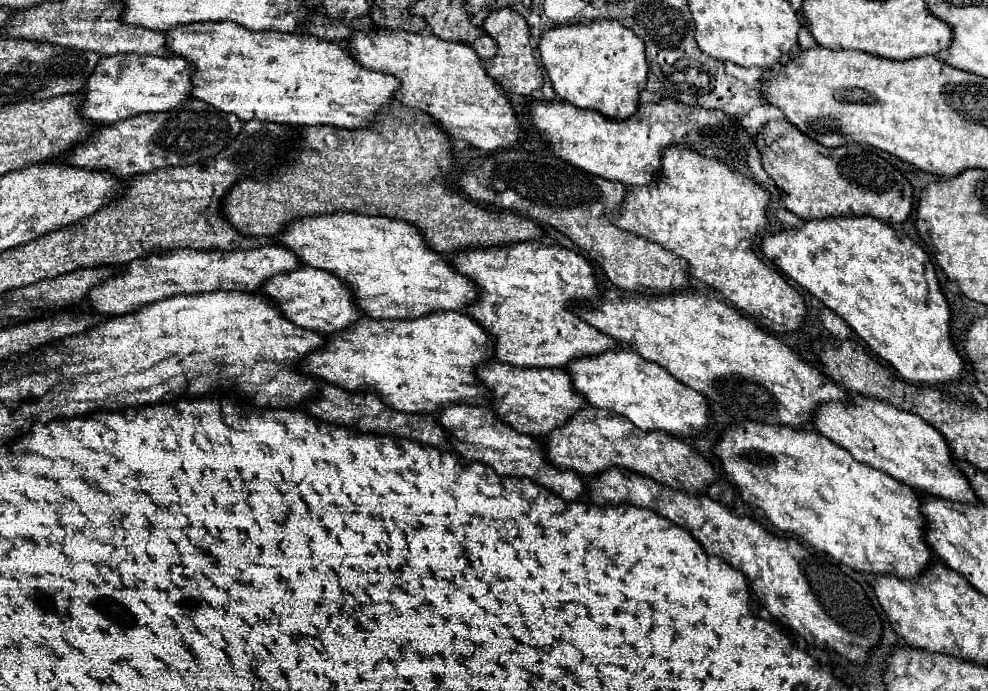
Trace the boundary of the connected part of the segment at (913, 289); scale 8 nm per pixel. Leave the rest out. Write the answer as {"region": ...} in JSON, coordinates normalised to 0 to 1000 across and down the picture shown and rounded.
{"region":[[[880,313],[837,315],[819,318],[811,330],[797,330],[790,339],[774,342],[770,362],[799,402],[847,452],[894,521],[906,530],[914,547],[934,556],[977,550],[977,521],[963,489],[963,446],[950,414],[942,376],[934,373],[936,362],[918,339]]]}

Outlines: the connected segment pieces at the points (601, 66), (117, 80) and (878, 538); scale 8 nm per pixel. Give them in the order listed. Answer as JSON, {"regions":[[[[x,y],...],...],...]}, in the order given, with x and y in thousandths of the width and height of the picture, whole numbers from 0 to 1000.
{"regions":[[[[600,29],[598,35],[578,35],[578,38],[564,38],[556,41],[548,49],[546,61],[550,96],[560,119],[560,130],[570,145],[578,148],[584,156],[604,159],[614,171],[637,171],[639,162],[645,162],[647,153],[647,133],[655,122],[655,87],[653,87],[653,64],[643,52],[637,41],[622,29]]],[[[116,78],[106,81],[90,110],[86,124],[86,148],[82,151],[84,171],[94,177],[114,179],[116,174],[129,174],[147,162],[169,162],[189,145],[195,130],[195,93],[183,81],[141,81],[141,78]]],[[[754,611],[754,614],[744,614],[740,619],[736,619],[732,625],[732,634],[730,640],[724,645],[724,657],[730,663],[732,669],[732,680],[738,692],[740,700],[744,700],[752,718],[752,724],[762,735],[762,741],[766,741],[768,747],[776,747],[788,767],[793,770],[803,770],[807,776],[811,776],[819,790],[823,790],[825,796],[829,799],[835,799],[839,805],[843,805],[845,810],[857,816],[859,822],[867,825],[867,828],[873,828],[878,834],[892,834],[892,831],[902,831],[902,834],[908,834],[908,836],[914,836],[914,839],[924,839],[926,834],[932,834],[934,825],[938,825],[938,819],[944,813],[944,796],[942,790],[938,790],[938,781],[936,781],[936,770],[938,770],[938,750],[934,747],[932,741],[932,718],[930,712],[926,712],[922,703],[914,700],[914,698],[908,698],[906,692],[894,686],[892,680],[886,680],[878,671],[871,671],[867,669],[855,648],[843,643],[843,637],[835,634],[831,625],[827,622],[803,622],[799,616],[776,616],[776,614],[768,614],[768,611]]]]}

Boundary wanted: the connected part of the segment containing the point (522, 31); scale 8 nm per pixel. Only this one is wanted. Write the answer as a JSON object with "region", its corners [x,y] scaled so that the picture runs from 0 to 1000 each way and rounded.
{"region":[[[505,12],[499,14],[493,29],[489,32],[489,43],[503,61],[505,72],[499,84],[499,90],[495,93],[493,104],[513,130],[513,133],[521,133],[521,136],[529,136],[535,139],[541,130],[546,130],[552,119],[550,113],[550,98],[548,93],[541,87],[539,81],[539,69],[535,64],[535,35],[533,29],[521,17],[519,12]]]}

